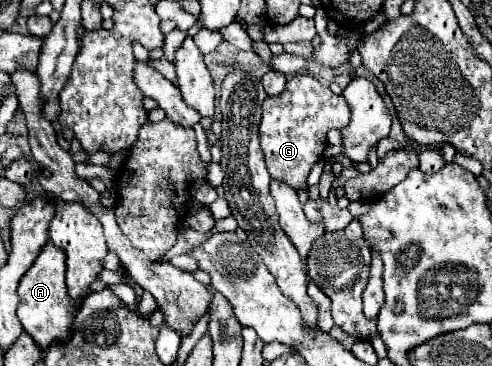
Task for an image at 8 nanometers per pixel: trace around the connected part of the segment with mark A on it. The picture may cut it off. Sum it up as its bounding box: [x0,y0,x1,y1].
[17,242,77,350]

